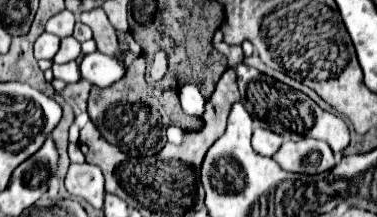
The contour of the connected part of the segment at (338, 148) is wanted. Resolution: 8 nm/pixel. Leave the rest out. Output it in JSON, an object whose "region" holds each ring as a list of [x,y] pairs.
{"region":[[[317,107],[315,125],[309,129],[309,137],[327,141],[331,145],[335,157],[341,159],[343,157],[343,149],[349,145],[349,127],[339,115],[327,113],[321,107]]]}

